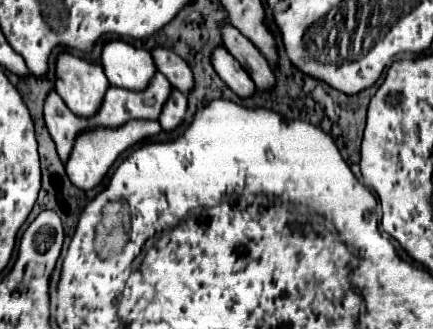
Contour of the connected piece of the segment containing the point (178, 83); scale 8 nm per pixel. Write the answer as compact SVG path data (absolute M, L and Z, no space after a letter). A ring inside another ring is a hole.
M151 48L149 52L155 58L157 70L171 82L171 86L175 86L183 94L187 94L193 88L193 74L187 62L183 62L183 58L163 48Z

